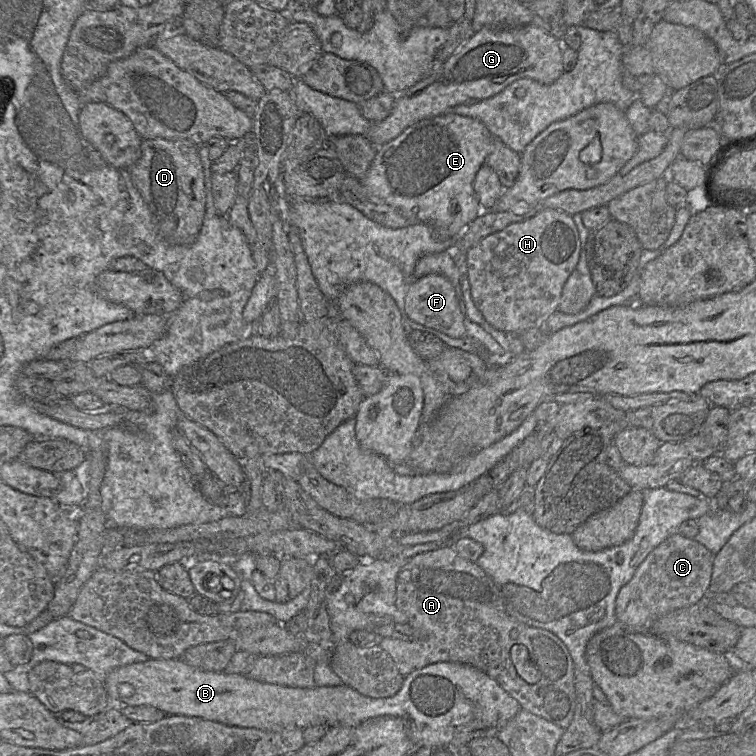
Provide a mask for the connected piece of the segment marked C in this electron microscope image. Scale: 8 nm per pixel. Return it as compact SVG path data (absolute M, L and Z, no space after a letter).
M680 533L671 535L648 554L631 580L619 590L615 603L617 621L632 627L645 627L676 609L704 600L712 568L713 554L704 545Z

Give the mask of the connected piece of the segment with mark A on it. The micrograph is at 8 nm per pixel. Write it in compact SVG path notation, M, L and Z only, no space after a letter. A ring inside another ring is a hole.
M444 547L415 555L404 564L398 573L395 605L407 616L407 623L415 630L415 640L405 641L384 637L379 640L378 645L391 656L403 676L437 662L471 665L496 680L508 694L519 702L522 709L563 729L569 727L576 709L576 692L575 666L568 648L552 632L528 626L508 615L499 587L475 562L460 557L453 547ZM515 644L527 647L531 660L540 672L540 680L537 683L529 684L517 673L510 656L510 650Z

